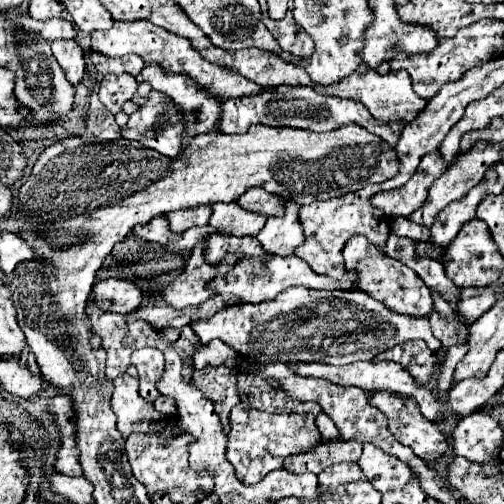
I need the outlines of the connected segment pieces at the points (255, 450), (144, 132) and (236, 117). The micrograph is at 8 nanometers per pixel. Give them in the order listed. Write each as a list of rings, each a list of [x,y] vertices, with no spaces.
[[[238,403],[230,413],[230,433],[226,459],[234,465],[236,477],[244,485],[258,483],[266,473],[280,469],[288,455],[308,453],[320,445],[320,431],[316,427],[316,417],[312,413],[280,413],[270,415],[266,411],[254,409],[248,403]]]
[[[150,91],[148,101],[130,115],[128,123],[122,127],[122,137],[124,139],[136,139],[144,147],[154,149],[166,157],[176,157],[182,149],[182,133],[184,133],[184,115],[180,115],[180,107],[172,103],[166,95],[160,95],[158,91]]]
[[[288,85],[262,91],[260,95],[250,95],[244,99],[228,99],[226,103],[222,103],[222,109],[220,109],[222,133],[244,133],[254,123],[264,123],[270,127],[298,127],[298,129],[310,129],[310,131],[332,131],[344,123],[358,123],[360,127],[382,137],[390,145],[396,145],[402,131],[402,123],[382,125],[376,119],[372,119],[372,115],[362,103],[330,97],[330,95],[320,95],[312,87],[288,87]]]

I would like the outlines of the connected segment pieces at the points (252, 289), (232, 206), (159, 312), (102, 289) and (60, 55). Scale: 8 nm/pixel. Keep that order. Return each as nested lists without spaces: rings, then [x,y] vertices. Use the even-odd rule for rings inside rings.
[[[268,255],[264,261],[260,261],[260,259],[256,259],[254,263],[252,261],[238,261],[226,275],[212,279],[208,283],[208,289],[214,295],[232,295],[240,301],[238,305],[244,305],[244,303],[272,301],[272,299],[276,299],[278,293],[282,293],[284,289],[288,289],[292,285],[302,285],[308,289],[354,289],[354,283],[356,283],[356,279],[352,275],[346,275],[342,281],[334,281],[330,277],[320,277],[296,255],[288,255],[288,257]]]
[[[214,203],[212,207],[212,219],[208,221],[210,227],[214,227],[218,233],[230,233],[230,235],[256,235],[264,223],[264,215],[248,213],[238,203]]]
[[[212,297],[208,303],[202,303],[200,307],[186,307],[186,309],[174,309],[174,307],[158,307],[158,305],[144,305],[136,309],[136,315],[144,319],[148,325],[154,329],[164,329],[164,327],[184,327],[192,321],[198,319],[208,319],[222,307],[234,303],[228,297]]]
[[[102,279],[94,285],[90,299],[96,303],[96,307],[104,313],[116,313],[116,315],[128,315],[134,311],[142,299],[144,293],[124,279]]]
[[[54,41],[52,43],[52,53],[58,61],[58,65],[62,67],[66,79],[72,85],[82,83],[84,79],[84,51],[76,41]]]

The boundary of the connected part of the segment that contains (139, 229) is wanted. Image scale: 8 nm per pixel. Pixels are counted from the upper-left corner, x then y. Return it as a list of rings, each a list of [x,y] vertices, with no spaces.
[[[154,217],[150,223],[146,225],[136,225],[134,227],[134,235],[138,239],[144,239],[144,241],[154,241],[154,243],[160,243],[160,245],[174,245],[176,243],[176,235],[168,229],[168,223],[166,223],[166,217]]]

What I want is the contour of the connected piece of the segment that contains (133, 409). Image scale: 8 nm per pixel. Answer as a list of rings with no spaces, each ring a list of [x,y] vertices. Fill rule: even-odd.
[[[120,375],[114,381],[112,411],[118,417],[116,427],[122,439],[128,439],[130,433],[164,431],[166,427],[176,425],[174,417],[161,415],[158,411],[154,411],[153,403],[146,401],[138,393],[138,379],[130,375]]]

